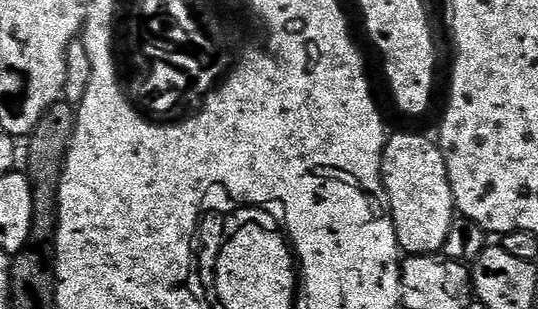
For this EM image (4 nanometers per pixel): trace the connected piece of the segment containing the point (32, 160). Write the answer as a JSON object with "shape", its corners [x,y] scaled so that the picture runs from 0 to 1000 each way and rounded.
{"shape":[[[108,330],[97,337],[72,382],[72,408],[54,430],[54,544],[50,566],[58,602],[58,641],[61,644],[61,757],[59,773],[97,780],[102,764],[102,676],[106,631],[113,599],[113,566],[121,547],[121,515],[128,495],[128,476],[136,456],[136,437],[143,417],[143,350],[134,337]]]}

